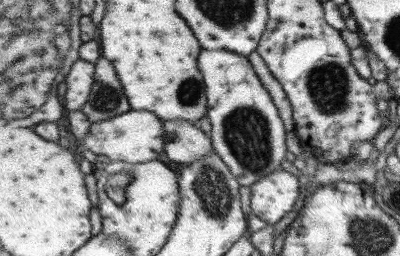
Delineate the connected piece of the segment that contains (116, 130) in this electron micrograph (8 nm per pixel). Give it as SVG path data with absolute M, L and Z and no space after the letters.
M131 110L113 119L92 123L87 137L81 141L83 148L93 151L97 156L106 155L113 161L128 161L129 163L145 163L148 161L166 159L164 148L164 125L155 113L141 110Z

